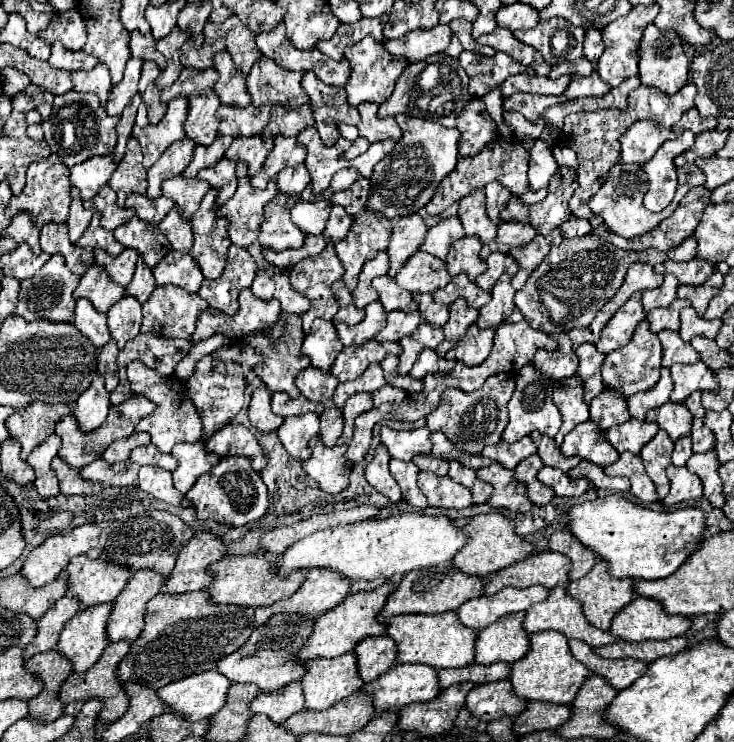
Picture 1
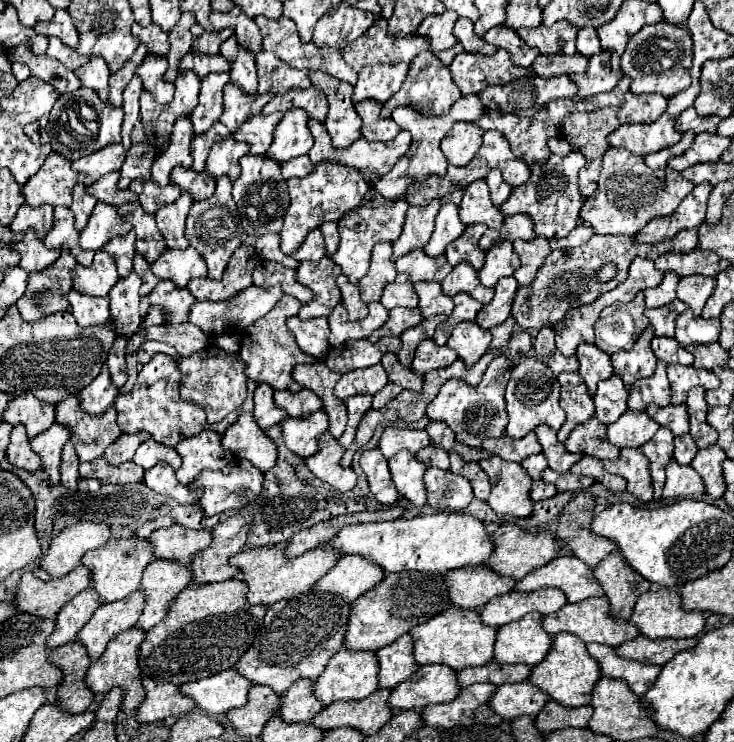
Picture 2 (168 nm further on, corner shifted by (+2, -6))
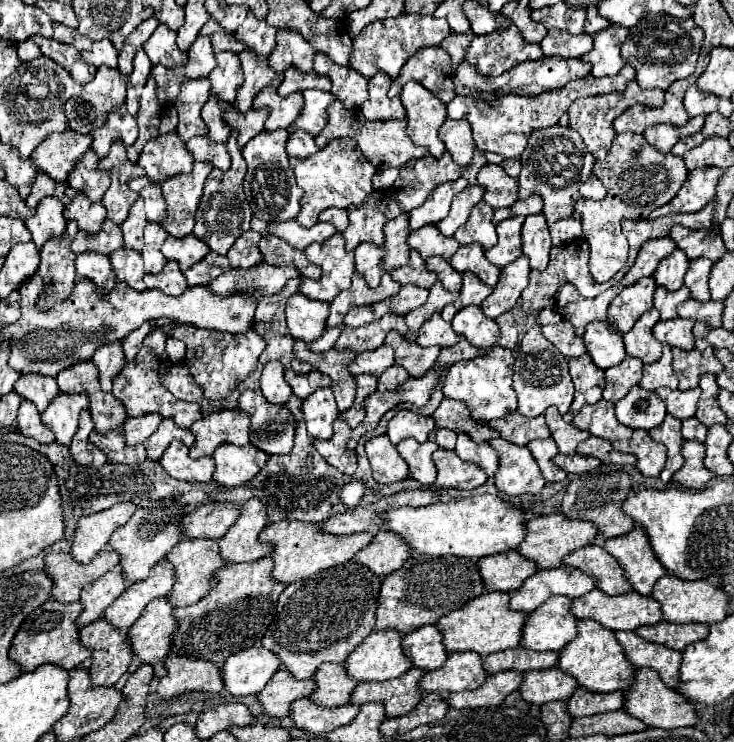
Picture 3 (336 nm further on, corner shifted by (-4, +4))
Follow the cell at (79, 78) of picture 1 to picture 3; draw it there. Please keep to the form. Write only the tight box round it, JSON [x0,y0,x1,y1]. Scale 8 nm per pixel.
[82,40,118,68]

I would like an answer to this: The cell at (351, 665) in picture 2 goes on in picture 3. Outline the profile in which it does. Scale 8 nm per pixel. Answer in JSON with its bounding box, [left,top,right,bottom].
[346,630,410,682]

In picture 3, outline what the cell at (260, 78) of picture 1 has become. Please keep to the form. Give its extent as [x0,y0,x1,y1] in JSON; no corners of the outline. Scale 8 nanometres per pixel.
[270,30,314,72]

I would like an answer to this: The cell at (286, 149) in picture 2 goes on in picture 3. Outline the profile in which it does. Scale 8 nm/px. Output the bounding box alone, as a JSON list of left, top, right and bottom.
[288,88,336,136]

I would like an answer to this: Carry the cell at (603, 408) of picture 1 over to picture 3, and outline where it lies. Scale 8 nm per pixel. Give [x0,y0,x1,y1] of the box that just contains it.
[604,356,642,402]

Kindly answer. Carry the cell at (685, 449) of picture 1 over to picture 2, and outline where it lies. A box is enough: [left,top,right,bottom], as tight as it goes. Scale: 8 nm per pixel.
[674,434,698,464]

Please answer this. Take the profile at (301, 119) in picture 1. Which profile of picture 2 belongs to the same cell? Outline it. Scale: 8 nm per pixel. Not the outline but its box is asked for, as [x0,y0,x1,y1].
[262,86,328,122]

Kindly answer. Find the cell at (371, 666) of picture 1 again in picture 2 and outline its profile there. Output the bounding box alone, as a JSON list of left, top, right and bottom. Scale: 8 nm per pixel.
[376,634,418,688]

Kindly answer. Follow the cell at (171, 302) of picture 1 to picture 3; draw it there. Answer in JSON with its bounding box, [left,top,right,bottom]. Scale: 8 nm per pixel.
[144,260,188,296]

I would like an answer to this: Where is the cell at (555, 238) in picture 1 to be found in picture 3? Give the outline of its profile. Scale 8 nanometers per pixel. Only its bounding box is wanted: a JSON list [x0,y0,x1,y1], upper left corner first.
[522,214,550,270]

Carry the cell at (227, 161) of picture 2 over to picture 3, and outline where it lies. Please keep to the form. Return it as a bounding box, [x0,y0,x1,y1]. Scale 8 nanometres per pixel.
[224,106,270,148]

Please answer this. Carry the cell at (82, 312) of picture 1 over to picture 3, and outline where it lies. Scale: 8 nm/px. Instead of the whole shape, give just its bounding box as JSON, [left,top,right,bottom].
[76,252,116,292]

